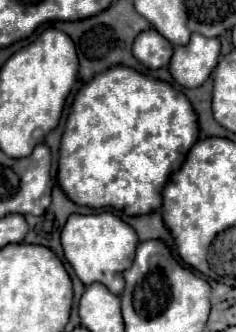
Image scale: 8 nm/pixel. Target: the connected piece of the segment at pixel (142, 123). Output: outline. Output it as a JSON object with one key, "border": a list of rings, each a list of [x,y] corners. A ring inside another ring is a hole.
{"border":[[[110,67],[88,81],[74,97],[58,159],[58,183],[62,191],[78,205],[114,207],[126,215],[144,215],[158,211],[162,205],[162,189],[172,173],[176,173],[190,147],[198,141],[198,115],[186,95],[170,83],[150,79],[130,67]]]}

